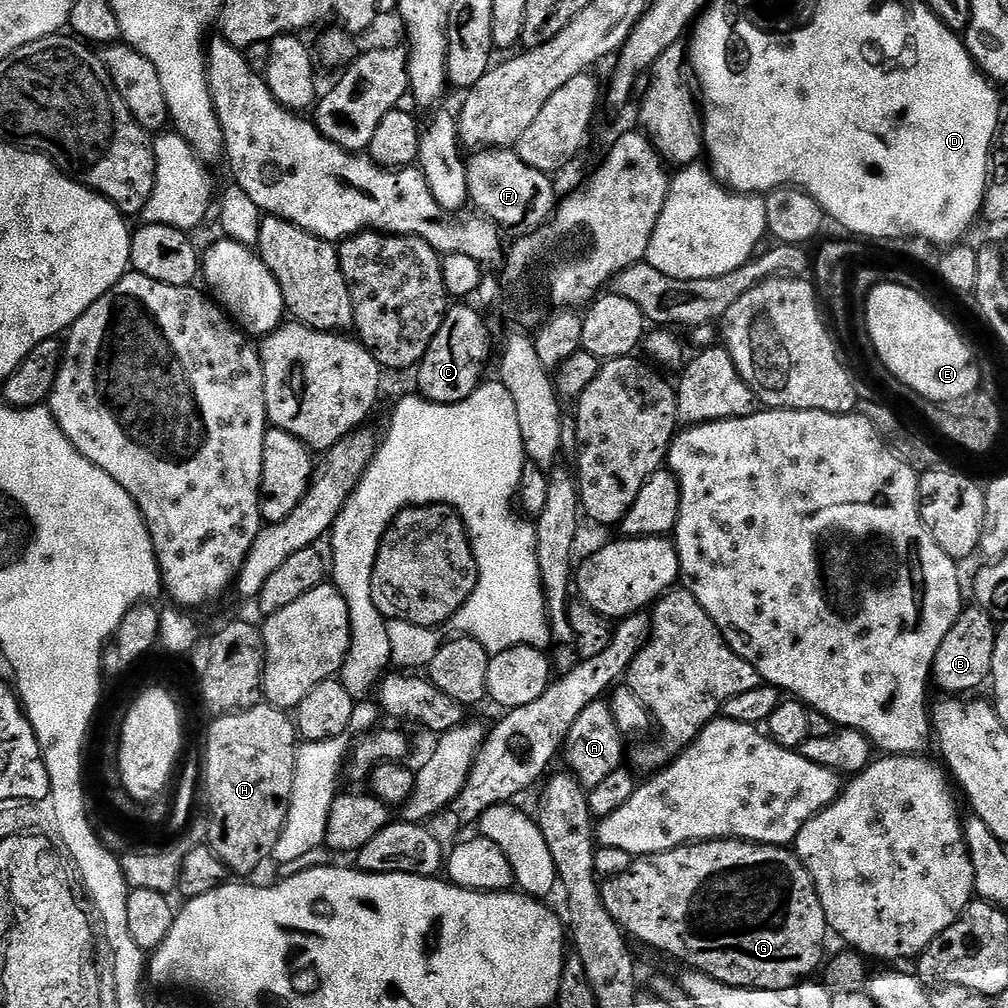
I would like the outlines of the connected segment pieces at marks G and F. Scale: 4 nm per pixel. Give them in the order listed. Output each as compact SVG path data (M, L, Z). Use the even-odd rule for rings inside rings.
M701 840L681 848L638 856L633 859L630 870L605 879L600 893L610 918L616 920L633 941L641 940L688 964L684 966L689 969L704 972L730 987L774 992L791 989L811 977L812 971L821 967L825 955L824 935L829 935L830 929L814 882L795 851L779 844Z
M476 150L467 157L466 163L471 207L484 219L492 221L497 228L505 233L527 234L537 232L551 220L558 195L549 173L534 170L534 166L526 166L512 150Z

